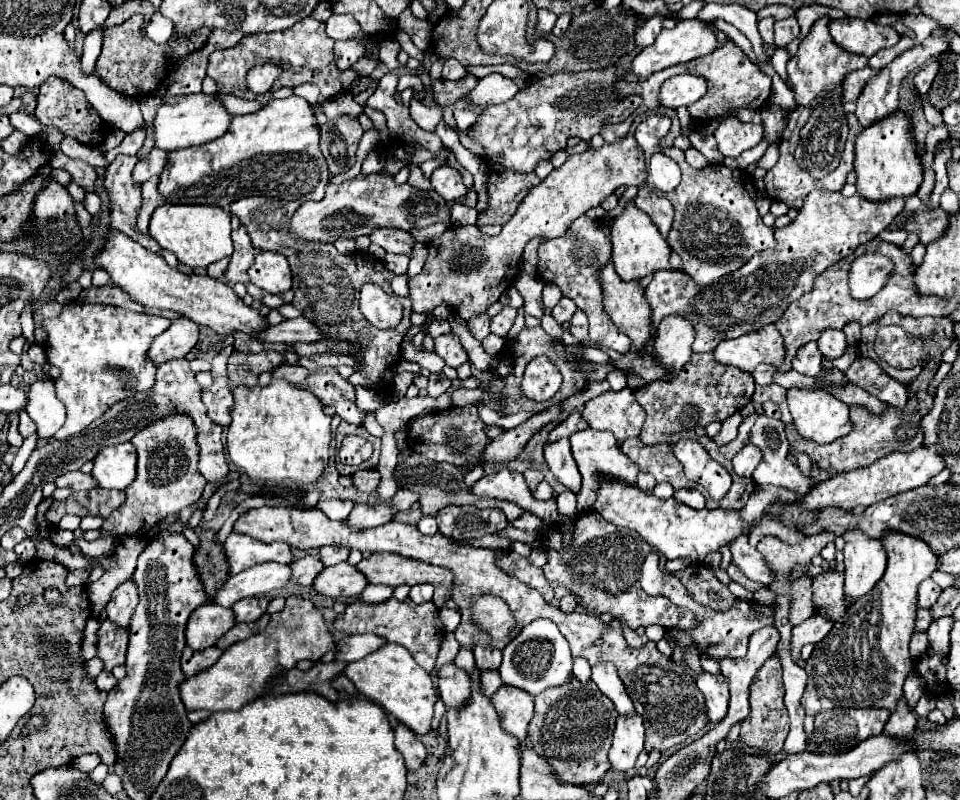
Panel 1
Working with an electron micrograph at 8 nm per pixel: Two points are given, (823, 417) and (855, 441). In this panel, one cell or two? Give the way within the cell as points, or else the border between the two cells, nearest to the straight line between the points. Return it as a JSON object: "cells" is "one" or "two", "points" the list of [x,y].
{"cells":"two","points":[[807,440],[814,441],[819,445],[826,445],[848,435],[852,429],[850,406]]}

